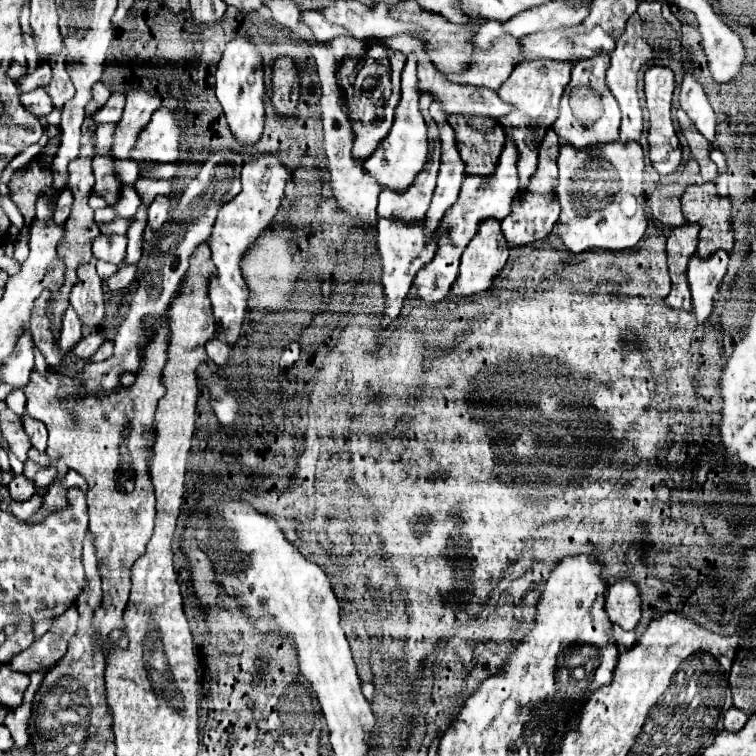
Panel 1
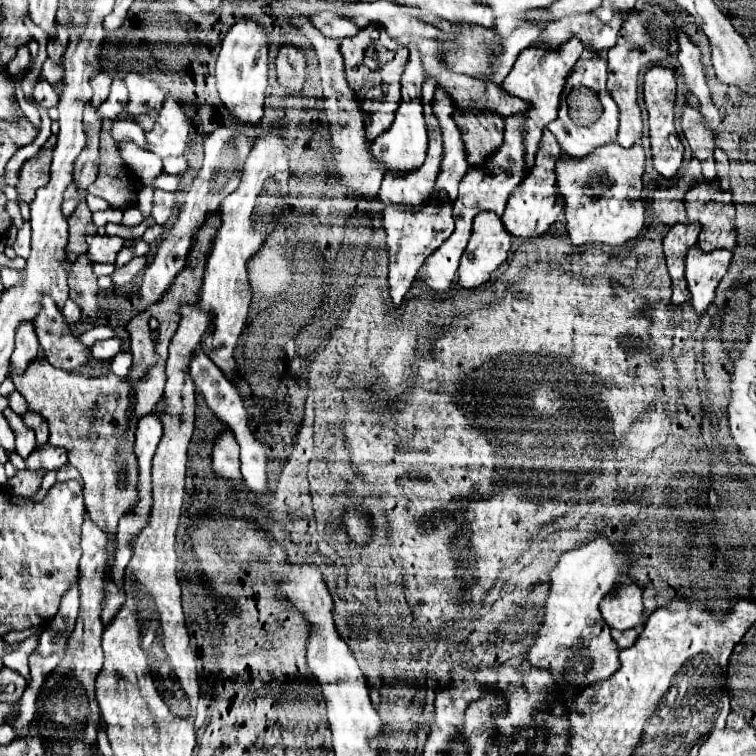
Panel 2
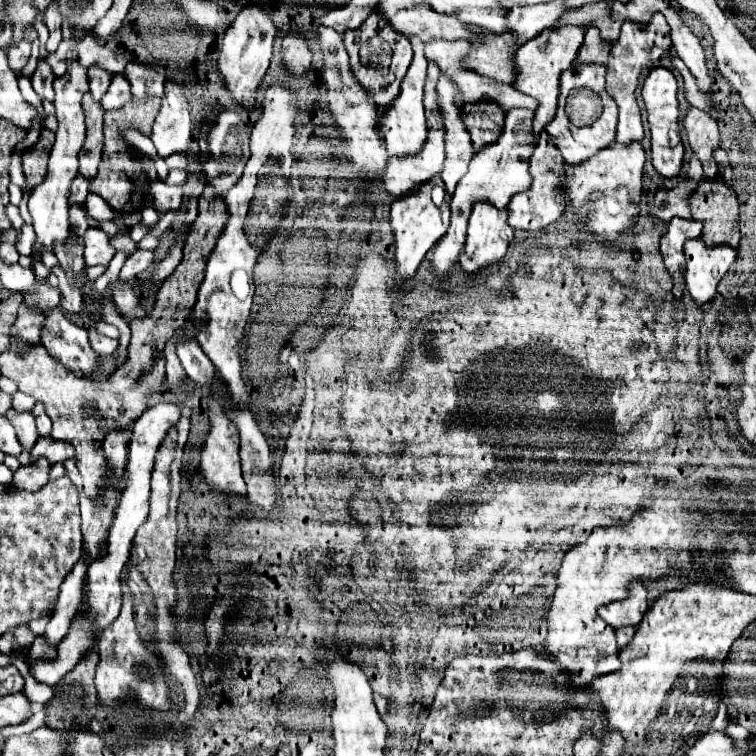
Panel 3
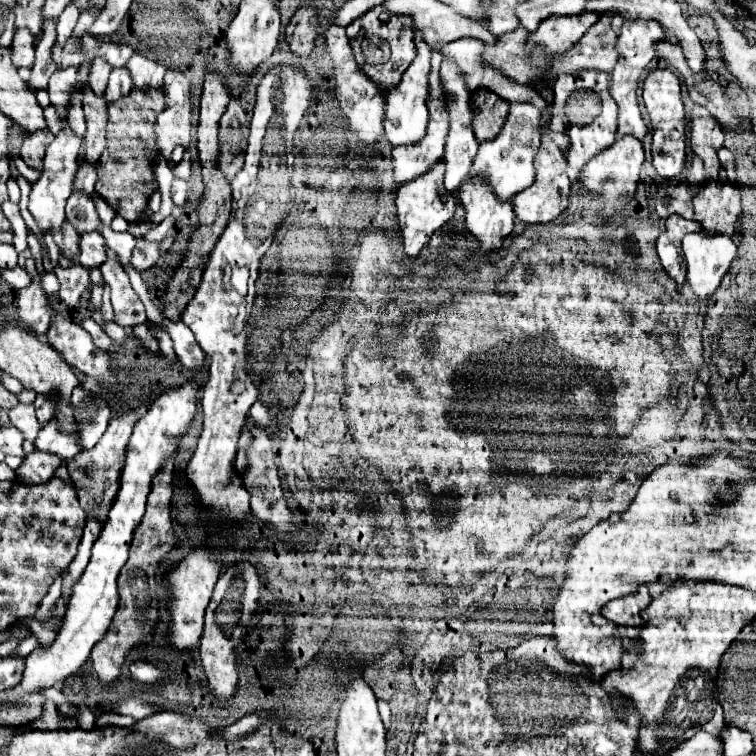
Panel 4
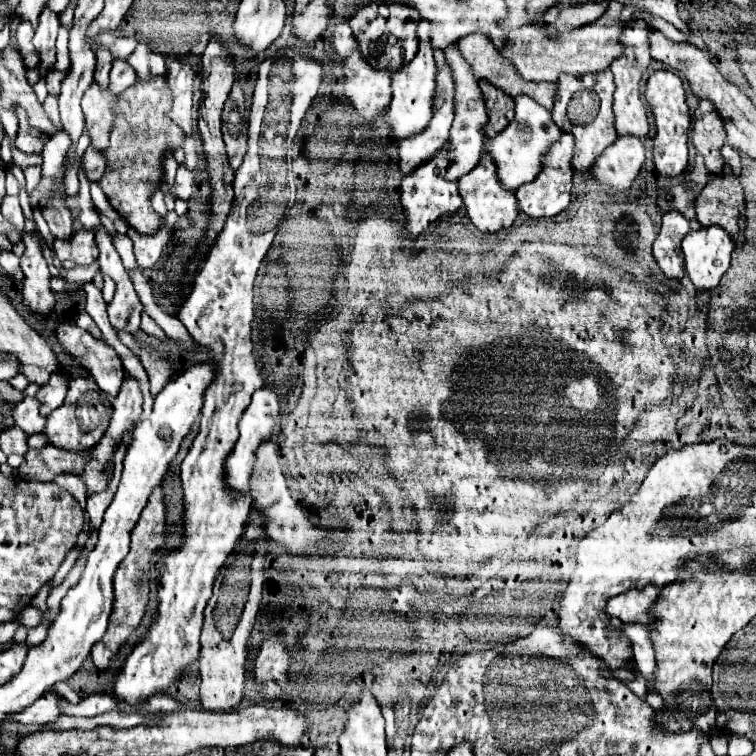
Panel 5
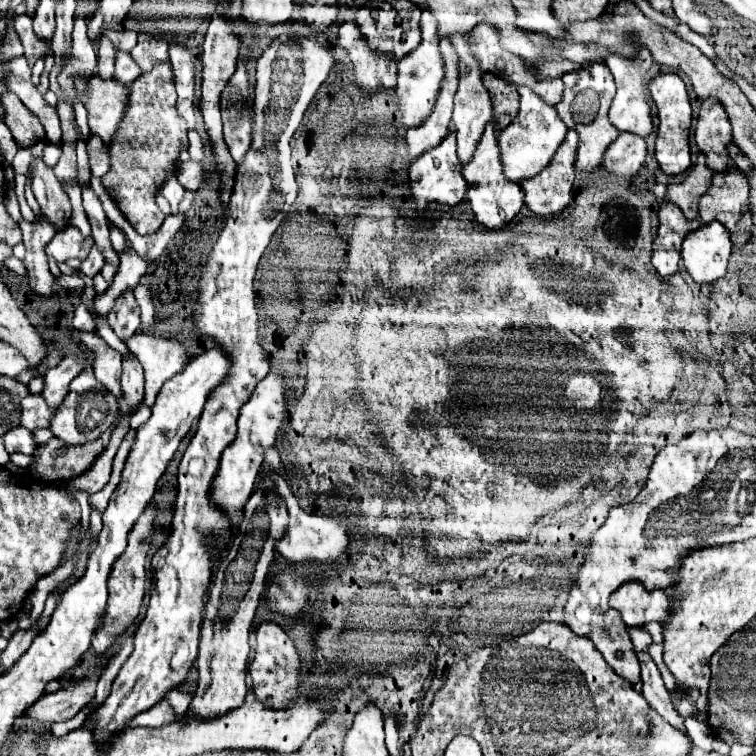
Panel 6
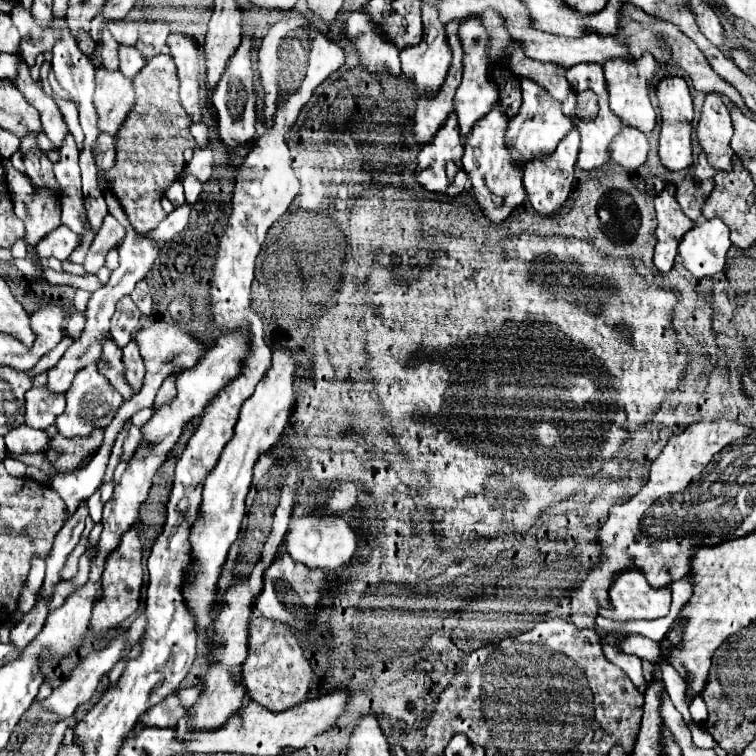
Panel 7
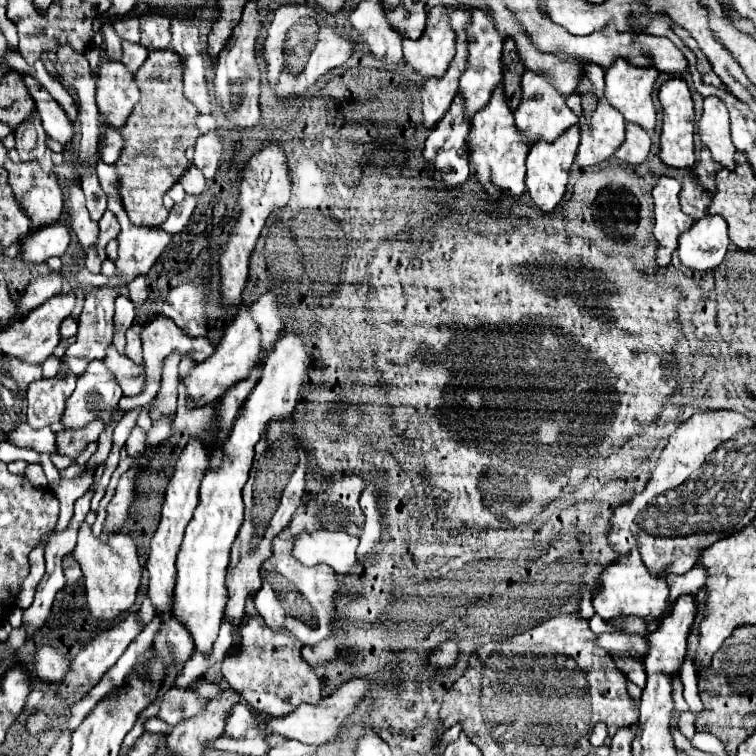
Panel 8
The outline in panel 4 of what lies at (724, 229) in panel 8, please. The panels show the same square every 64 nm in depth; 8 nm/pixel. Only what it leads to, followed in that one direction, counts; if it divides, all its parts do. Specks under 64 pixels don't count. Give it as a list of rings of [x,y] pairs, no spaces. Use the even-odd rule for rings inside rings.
[[[694,232],[684,236],[682,250],[688,268],[688,284],[698,298],[708,298],[730,268],[736,256],[736,244],[724,234]]]

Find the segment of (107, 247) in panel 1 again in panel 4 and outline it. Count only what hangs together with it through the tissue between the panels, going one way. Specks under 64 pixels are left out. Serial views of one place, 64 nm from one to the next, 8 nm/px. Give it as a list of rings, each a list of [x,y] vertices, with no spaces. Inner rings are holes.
[[[84,232],[80,234],[80,254],[78,264],[84,268],[100,266],[106,260],[104,256],[104,238],[98,232]]]

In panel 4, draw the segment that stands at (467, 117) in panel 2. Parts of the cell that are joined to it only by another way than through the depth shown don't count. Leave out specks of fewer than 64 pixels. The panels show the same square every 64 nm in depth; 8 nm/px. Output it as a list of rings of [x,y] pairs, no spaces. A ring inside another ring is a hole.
[[[476,92],[474,96],[474,106],[476,106],[476,116],[474,116],[474,132],[478,142],[496,138],[496,134],[502,130],[504,120],[508,118],[510,104],[508,100],[500,100],[500,96],[492,96],[492,92]],[[484,94],[484,100],[482,100]]]

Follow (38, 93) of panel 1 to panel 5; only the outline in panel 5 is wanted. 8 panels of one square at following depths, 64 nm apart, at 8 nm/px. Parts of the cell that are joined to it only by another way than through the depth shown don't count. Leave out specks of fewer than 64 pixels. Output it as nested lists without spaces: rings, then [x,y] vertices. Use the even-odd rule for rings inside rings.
[[[44,6],[38,16],[38,26],[34,30],[34,46],[40,52],[40,74],[46,74],[56,62],[56,34],[58,34],[58,16]]]

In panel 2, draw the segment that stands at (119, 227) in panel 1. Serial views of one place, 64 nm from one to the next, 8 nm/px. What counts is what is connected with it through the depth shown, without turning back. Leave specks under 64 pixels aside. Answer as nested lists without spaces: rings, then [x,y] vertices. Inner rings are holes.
[[[138,208],[124,210],[124,218],[122,218],[124,226],[134,226],[134,224],[140,224],[142,220],[144,220],[144,216],[142,216],[142,212]]]

